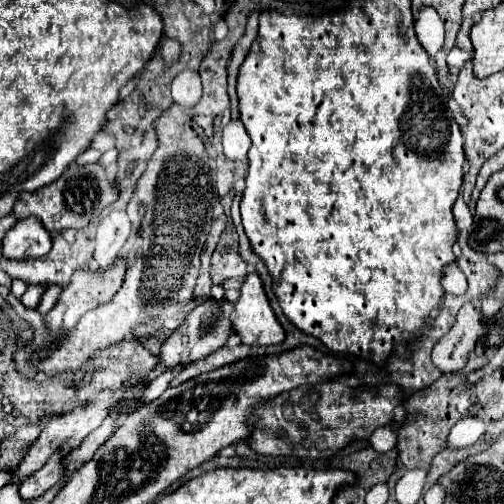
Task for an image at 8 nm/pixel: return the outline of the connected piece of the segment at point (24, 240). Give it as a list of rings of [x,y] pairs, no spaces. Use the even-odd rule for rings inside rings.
[[[37,219],[17,221],[3,237],[1,251],[7,259],[27,259],[41,257],[51,247],[51,235],[37,223]]]

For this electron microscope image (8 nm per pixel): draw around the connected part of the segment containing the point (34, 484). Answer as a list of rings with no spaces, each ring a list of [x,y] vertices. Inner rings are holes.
[[[53,455],[39,471],[35,471],[33,475],[29,475],[21,487],[19,487],[19,495],[25,499],[25,501],[31,501],[31,499],[37,499],[41,497],[47,489],[51,489],[59,477],[63,475],[63,457],[61,455]]]

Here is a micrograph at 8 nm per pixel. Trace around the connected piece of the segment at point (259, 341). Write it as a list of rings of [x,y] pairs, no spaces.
[[[257,273],[245,277],[239,301],[235,303],[235,319],[231,321],[233,333],[239,335],[245,345],[277,345],[285,339],[285,331],[279,325],[269,299],[265,297],[263,283]]]

